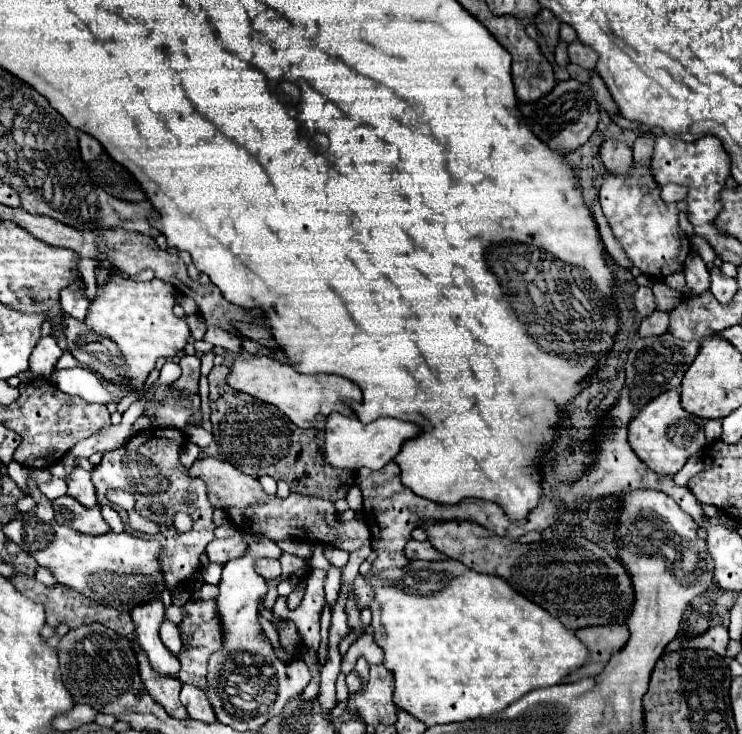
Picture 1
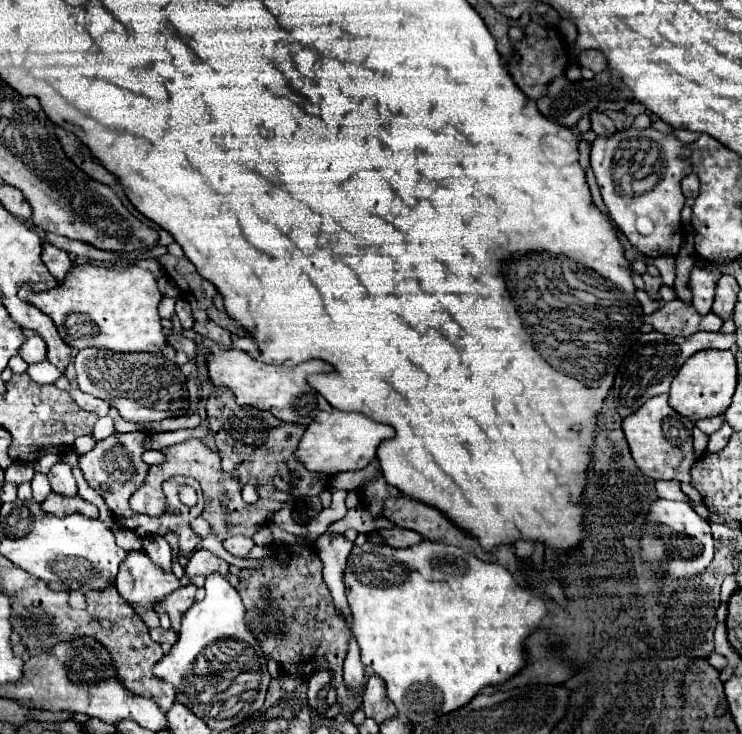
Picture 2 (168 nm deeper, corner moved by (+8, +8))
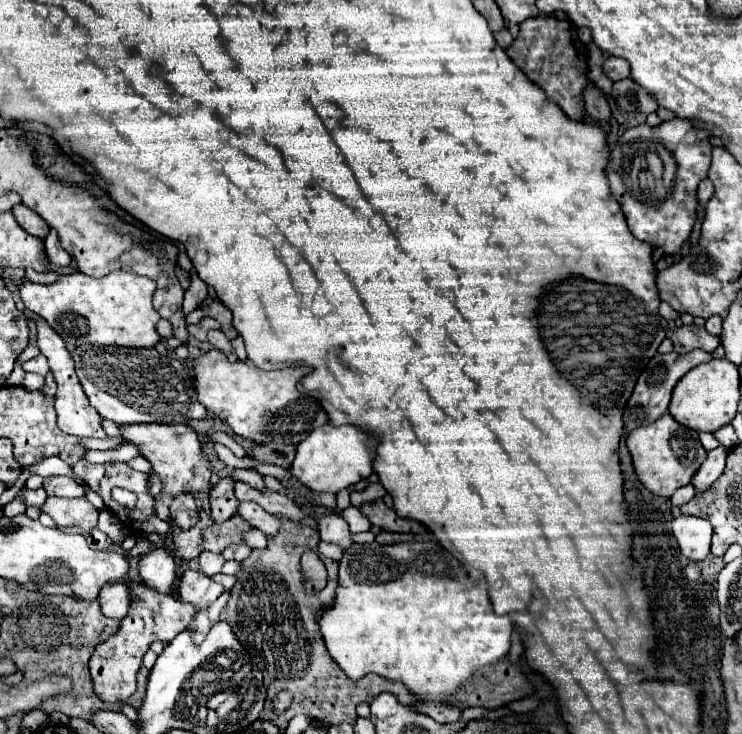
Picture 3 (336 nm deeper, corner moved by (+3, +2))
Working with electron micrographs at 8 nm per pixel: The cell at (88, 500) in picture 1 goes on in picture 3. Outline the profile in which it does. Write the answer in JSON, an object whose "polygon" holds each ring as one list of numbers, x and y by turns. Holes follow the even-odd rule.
{"polygon":[[48,477,44,479,46,487,44,491,48,495,58,495,58,497,82,497,84,495,84,487,70,477]]}

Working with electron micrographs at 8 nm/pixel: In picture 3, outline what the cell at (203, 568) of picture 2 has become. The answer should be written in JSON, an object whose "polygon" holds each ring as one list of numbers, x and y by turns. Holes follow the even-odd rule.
{"polygon":[[188,569,178,579,172,595,184,603,192,603,196,613,200,613,204,607,216,601,222,595,222,591,224,589,220,583,214,583,210,577,202,577,198,569]]}

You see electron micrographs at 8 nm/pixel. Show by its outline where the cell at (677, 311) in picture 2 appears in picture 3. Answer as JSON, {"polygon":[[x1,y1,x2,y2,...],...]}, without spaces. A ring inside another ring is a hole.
{"polygon":[[696,325,668,329,668,337,672,339,676,353,690,353,694,349,702,349,702,351,712,353,720,345,718,337,710,335,704,327,696,327]]}

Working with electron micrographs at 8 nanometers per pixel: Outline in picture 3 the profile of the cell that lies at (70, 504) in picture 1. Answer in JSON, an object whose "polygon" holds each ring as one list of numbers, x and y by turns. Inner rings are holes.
{"polygon":[[48,497,42,505,42,513,50,515,56,525,76,525,86,533,92,531,98,523,98,511,86,501,86,497,78,499,62,499,62,497]]}

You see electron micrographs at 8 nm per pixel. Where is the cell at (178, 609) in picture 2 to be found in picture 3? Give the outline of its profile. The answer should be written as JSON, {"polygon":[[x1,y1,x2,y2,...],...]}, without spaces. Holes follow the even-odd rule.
{"polygon":[[138,581,126,583,130,589,130,609,126,619,122,619,120,629,114,637,100,643,90,659,90,675,94,683,94,693,104,703,122,703,136,691,136,673,142,665,142,657,154,641,170,643,178,633,182,633,194,619,194,607,178,601,172,595,158,593]]}

